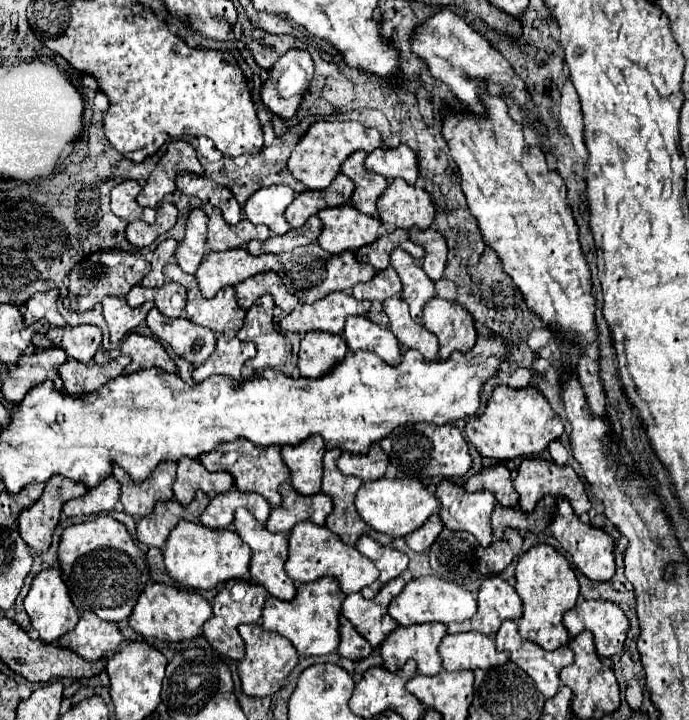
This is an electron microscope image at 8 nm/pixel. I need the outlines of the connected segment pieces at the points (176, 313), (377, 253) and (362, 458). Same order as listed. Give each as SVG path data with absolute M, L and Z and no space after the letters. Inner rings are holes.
M167 282L163 288L143 288L137 284L137 288L133 288L127 296L127 304L133 308L141 306L147 300L151 300L161 314L169 318L179 318L183 314L187 296L185 288L181 288L181 284L175 282Z
M395 230L391 234L385 234L381 238L377 238L373 244L367 244L365 248L359 248L355 252L355 256L357 256L359 262L367 262L367 264L375 266L377 270L383 270L383 268L389 266L389 254L397 246L399 248L405 248L417 260L423 258L423 248L417 246L417 244L413 244L409 240L407 230Z
M373 444L367 454L353 454L353 452L343 452L337 466L343 474L347 476L357 476L363 482L379 480L385 476L389 458L381 450L379 444Z

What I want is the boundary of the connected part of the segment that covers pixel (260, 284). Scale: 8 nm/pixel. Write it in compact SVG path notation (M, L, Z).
M275 272L255 274L235 286L235 296L243 310L249 310L249 306L263 294L271 294L275 300L275 306L279 306L285 312L291 312L299 304L297 296L287 292L283 280Z

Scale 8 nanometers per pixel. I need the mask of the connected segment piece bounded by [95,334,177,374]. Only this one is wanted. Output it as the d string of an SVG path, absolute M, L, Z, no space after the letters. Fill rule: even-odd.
M129 334L117 350L103 350L101 348L95 354L95 362L97 364L107 364L109 360L113 360L117 356L129 356L131 358L131 364L125 368L125 374L133 374L133 372L147 370L147 368L161 368L165 372L177 374L177 366L169 358L165 348L149 336Z

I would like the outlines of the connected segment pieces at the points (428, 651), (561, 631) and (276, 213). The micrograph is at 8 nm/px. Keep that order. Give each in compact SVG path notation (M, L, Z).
M441 622L417 624L417 626L397 626L379 646L383 666L389 672L397 672L409 658L417 662L421 674L441 672L441 658L437 646L447 634L447 628Z
M537 544L529 548L517 562L515 590L523 600L523 616L517 622L521 638L539 644L543 650L567 646L569 632L563 624L563 614L575 606L579 596L579 582L567 558L549 544Z
M267 186L257 190L245 202L245 216L253 224L265 224L273 234L285 234L291 230L283 212L293 202L295 192L289 186Z

